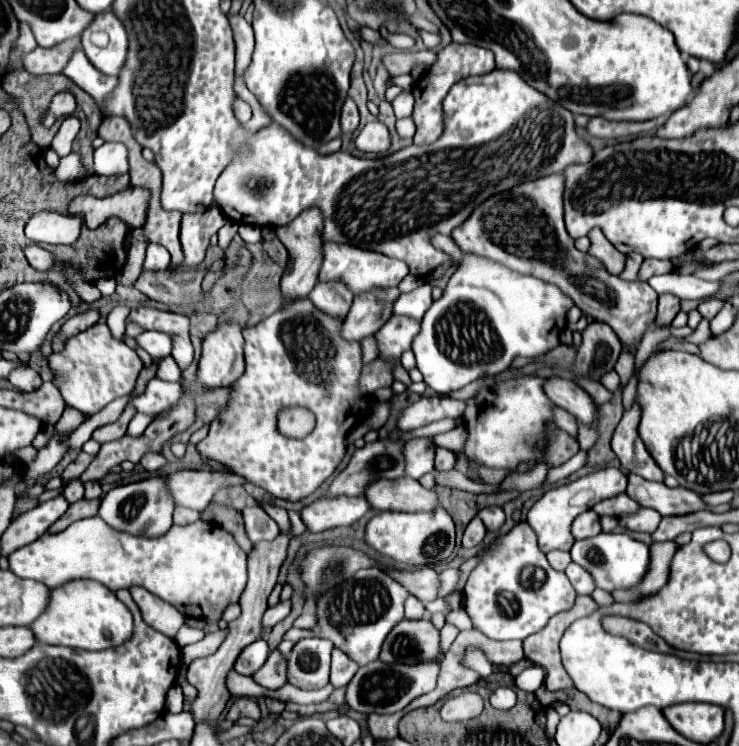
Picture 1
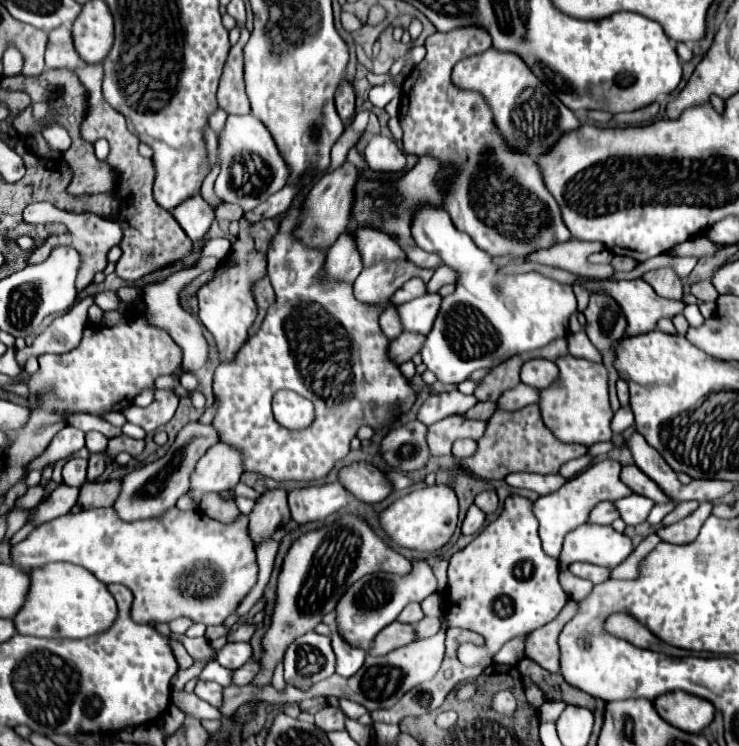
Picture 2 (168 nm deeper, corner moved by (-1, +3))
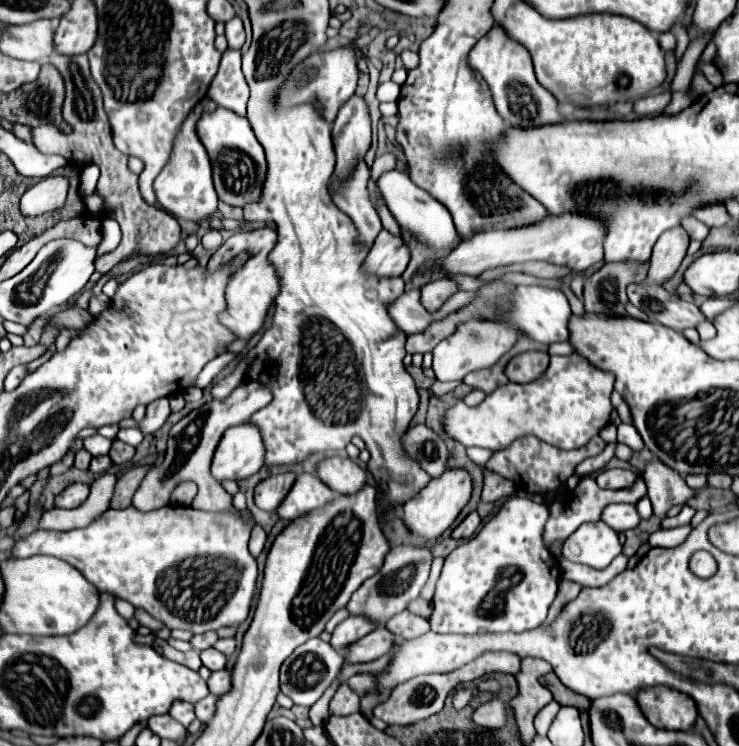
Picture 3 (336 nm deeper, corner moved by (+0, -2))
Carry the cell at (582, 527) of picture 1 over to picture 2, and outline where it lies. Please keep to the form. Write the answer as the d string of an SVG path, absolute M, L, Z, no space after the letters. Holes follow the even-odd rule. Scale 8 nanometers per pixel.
M609 500L597 504L593 508L591 516L589 516L589 522L595 522L595 524L611 524L613 520L617 520L619 518L619 512L617 512L617 508L613 508L613 504L615 502L609 502Z

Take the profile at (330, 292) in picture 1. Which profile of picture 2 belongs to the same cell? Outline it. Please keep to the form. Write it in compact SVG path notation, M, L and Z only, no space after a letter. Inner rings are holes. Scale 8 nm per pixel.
M343 232L337 242L327 252L325 270L335 280L355 282L359 272L363 270L361 254L357 252L357 244L353 244L353 232Z

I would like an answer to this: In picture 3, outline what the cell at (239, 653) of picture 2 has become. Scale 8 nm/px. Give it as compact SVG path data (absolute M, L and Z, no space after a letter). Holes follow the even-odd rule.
M206 649L200 653L200 659L202 663L210 669L210 671L220 671L220 669L226 669L226 663L228 663L228 657L216 649Z

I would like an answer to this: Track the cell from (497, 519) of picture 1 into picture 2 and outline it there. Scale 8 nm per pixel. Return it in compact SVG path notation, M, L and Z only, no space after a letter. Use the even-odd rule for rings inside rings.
M485 490L485 492L477 494L475 504L477 504L485 514L489 514L489 512L495 512L495 510L497 510L497 506L499 506L499 498L497 498L495 490Z

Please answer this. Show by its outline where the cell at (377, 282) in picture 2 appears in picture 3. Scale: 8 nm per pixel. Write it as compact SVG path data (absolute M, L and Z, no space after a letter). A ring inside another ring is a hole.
M382 229L362 263L362 271L372 277L400 277L406 271L408 261L410 251L406 243Z

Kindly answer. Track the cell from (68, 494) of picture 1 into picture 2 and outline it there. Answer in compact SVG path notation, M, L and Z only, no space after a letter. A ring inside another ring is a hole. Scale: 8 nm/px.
M71 458L63 466L63 482L69 486L83 486L87 474L87 460L85 458Z

